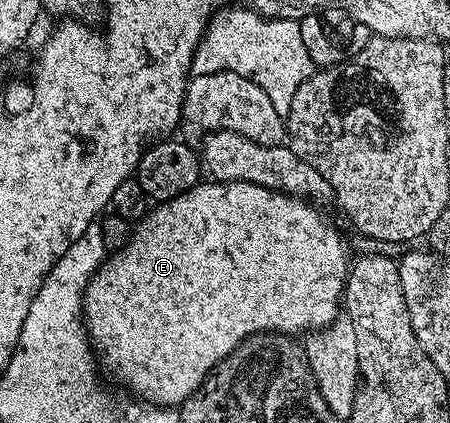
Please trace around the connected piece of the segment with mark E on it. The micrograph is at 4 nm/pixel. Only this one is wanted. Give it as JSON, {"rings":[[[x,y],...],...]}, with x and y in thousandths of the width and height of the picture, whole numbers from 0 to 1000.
{"rings":[[[442,430],[424,449],[351,480],[331,508],[293,541],[284,579],[253,593],[189,678],[189,780],[211,816],[222,868],[236,882],[242,877],[273,915],[289,917],[304,936],[316,936],[304,941],[331,960],[409,955],[447,915],[484,856],[504,837],[513,837],[513,827],[522,827],[522,818],[538,813],[551,794],[562,794],[569,785],[662,790],[660,785],[711,780],[751,747],[762,719],[767,660],[776,655],[780,631],[780,596],[771,584],[769,560],[758,560],[756,544],[736,522],[713,513],[713,501],[704,494],[711,489],[667,463],[642,463],[633,454],[567,440],[558,430],[456,433]]]}

